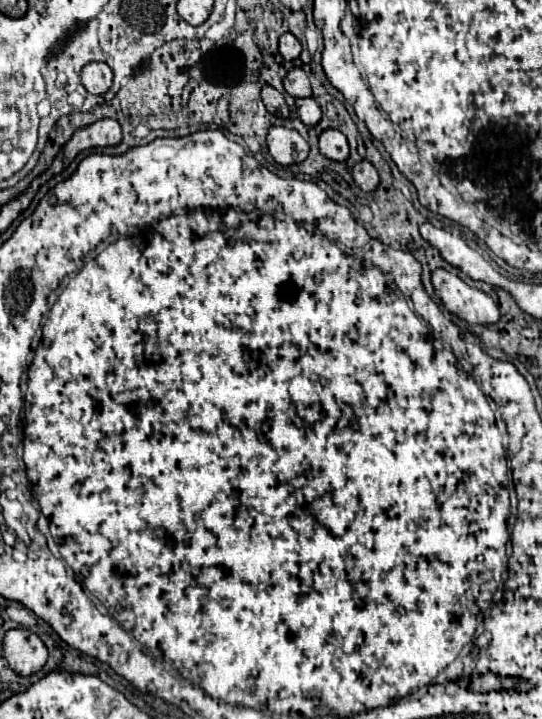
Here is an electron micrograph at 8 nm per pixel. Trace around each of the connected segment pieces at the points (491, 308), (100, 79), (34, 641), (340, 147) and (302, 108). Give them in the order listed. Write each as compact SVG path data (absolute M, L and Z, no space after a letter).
M446 269L432 271L432 285L450 313L476 325L492 325L500 319L496 301L480 289L466 285L458 275Z
M102 61L88 63L82 69L80 77L82 77L82 85L86 87L86 91L94 93L94 95L106 93L110 89L110 85L112 85L112 69Z
M24 627L8 631L4 635L2 649L10 669L22 677L38 673L48 659L48 649L42 639Z
M326 129L320 135L320 153L332 161L348 159L348 141L338 129Z
M312 97L296 99L296 109L298 109L298 115L300 115L302 123L308 125L308 127L316 125L320 121L320 117L322 117L322 111L320 111L318 103Z

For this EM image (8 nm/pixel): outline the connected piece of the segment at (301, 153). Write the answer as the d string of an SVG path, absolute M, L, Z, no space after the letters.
M270 127L268 137L268 151L280 165L294 165L302 163L308 157L308 143L296 129L286 127Z

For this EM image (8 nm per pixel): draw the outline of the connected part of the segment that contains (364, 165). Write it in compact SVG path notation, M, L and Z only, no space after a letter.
M362 159L360 163L356 163L356 165L352 167L352 177L354 177L356 185L358 185L362 191L374 191L374 189L378 187L378 183L380 183L376 167L374 167L370 161L366 161L366 159Z

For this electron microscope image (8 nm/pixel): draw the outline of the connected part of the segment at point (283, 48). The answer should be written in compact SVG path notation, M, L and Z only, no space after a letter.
M284 33L278 41L278 49L286 61L294 61L300 55L300 41L292 33Z

